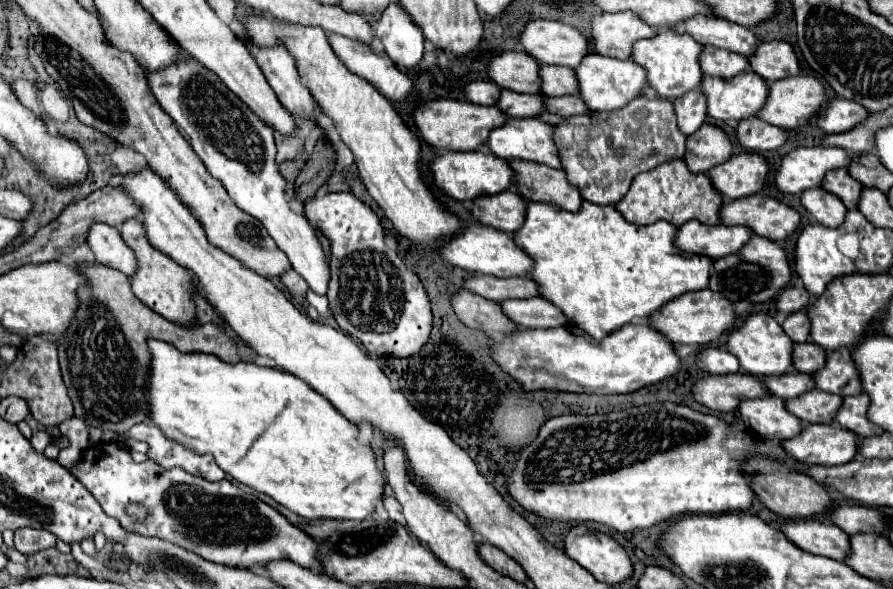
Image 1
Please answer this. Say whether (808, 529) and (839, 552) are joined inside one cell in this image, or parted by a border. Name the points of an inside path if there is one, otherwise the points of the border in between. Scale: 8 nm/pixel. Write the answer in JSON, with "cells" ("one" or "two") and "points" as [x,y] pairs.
{"cells":"one","points":[[812,546],[819,551]]}

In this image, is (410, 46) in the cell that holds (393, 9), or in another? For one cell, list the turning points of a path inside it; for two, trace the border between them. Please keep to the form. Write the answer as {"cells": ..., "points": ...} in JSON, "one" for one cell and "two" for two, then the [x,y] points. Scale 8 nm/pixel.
{"cells":"one","points":[[398,28]]}

